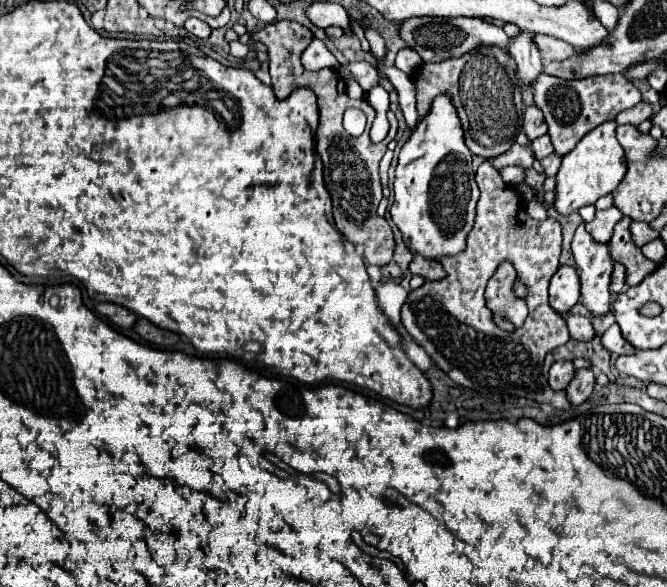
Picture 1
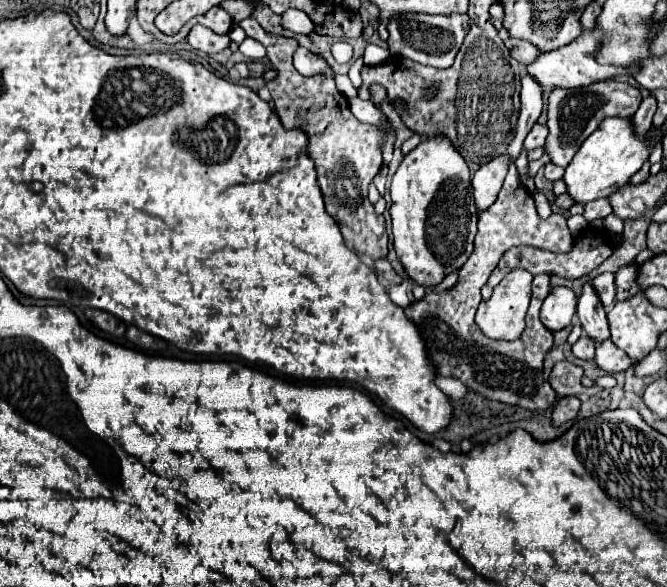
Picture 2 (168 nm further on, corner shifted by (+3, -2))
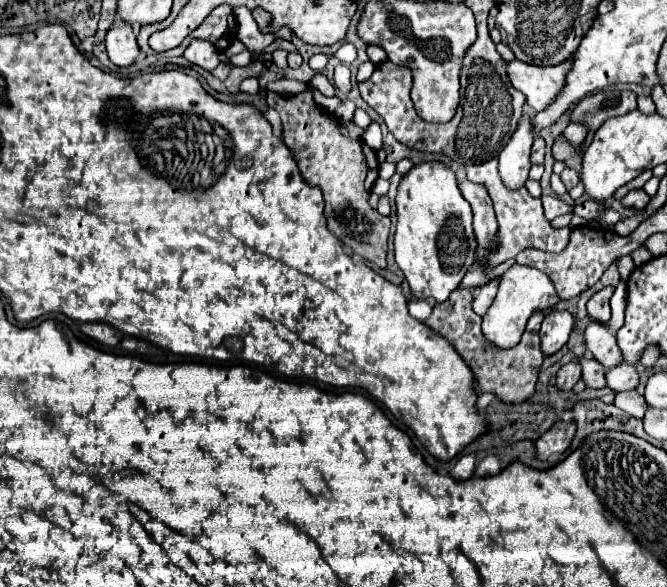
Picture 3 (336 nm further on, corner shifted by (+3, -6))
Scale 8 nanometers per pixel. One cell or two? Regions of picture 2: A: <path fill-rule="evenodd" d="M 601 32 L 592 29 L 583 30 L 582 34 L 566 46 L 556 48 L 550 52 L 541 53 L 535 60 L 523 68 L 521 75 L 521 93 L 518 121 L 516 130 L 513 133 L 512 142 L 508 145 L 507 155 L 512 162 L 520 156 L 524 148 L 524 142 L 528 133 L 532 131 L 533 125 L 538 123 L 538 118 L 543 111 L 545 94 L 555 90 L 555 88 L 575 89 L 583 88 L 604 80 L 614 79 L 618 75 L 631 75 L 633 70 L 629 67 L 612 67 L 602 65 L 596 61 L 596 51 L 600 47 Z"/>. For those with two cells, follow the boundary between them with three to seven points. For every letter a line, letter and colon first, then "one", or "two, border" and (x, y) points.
A: two, border (523, 72), (526, 72), (540, 86), (544, 94)

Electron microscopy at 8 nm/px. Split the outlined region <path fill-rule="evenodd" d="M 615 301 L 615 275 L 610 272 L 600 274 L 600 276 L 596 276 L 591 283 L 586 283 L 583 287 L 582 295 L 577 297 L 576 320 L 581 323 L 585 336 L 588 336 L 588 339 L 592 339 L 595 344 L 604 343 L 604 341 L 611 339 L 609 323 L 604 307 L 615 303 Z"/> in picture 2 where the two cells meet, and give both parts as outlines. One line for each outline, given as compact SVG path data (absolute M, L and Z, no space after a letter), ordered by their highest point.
M605 272L596 276L592 281L591 285L596 291L597 298L600 298L603 306L608 306L615 303L616 301L616 285L615 275L610 272Z
M586 283L583 287L582 295L577 297L576 320L581 323L581 327L588 339L597 343L611 339L609 323L605 306L597 298L591 283Z

